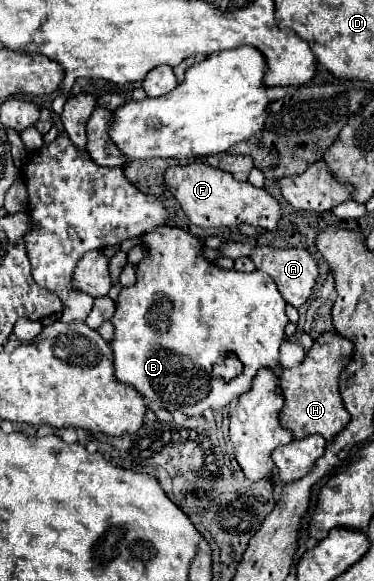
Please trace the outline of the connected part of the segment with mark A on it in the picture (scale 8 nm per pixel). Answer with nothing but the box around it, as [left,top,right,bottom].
[251,247,317,307]

